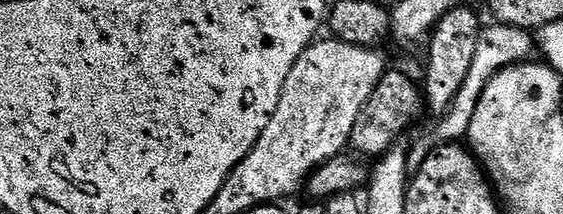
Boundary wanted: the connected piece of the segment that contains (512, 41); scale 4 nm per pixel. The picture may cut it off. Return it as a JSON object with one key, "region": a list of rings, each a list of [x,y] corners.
{"region":[[[492,23],[489,26],[484,25],[478,34],[476,45],[476,55],[469,68],[469,75],[465,78],[465,86],[458,91],[457,98],[454,99],[452,108],[447,115],[442,117],[431,133],[421,137],[407,153],[407,170],[413,174],[421,168],[422,162],[425,162],[432,150],[439,145],[452,144],[462,141],[472,124],[473,114],[476,113],[477,102],[485,90],[485,86],[495,77],[501,69],[510,68],[514,64],[524,63],[532,56],[531,52],[535,50],[534,35],[528,30],[519,27],[509,27],[507,24]]]}

